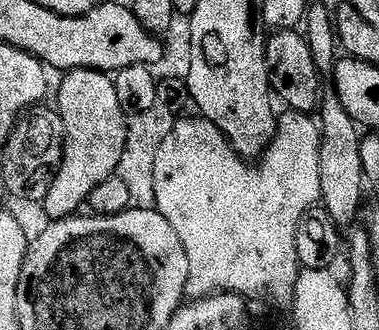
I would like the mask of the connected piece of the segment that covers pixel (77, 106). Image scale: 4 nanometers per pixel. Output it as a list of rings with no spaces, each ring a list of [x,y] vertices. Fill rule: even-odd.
[[[80,67],[61,79],[55,106],[64,126],[64,156],[42,204],[52,221],[77,214],[87,204],[90,193],[119,172],[130,130],[126,112],[118,105],[116,80],[111,74]]]

